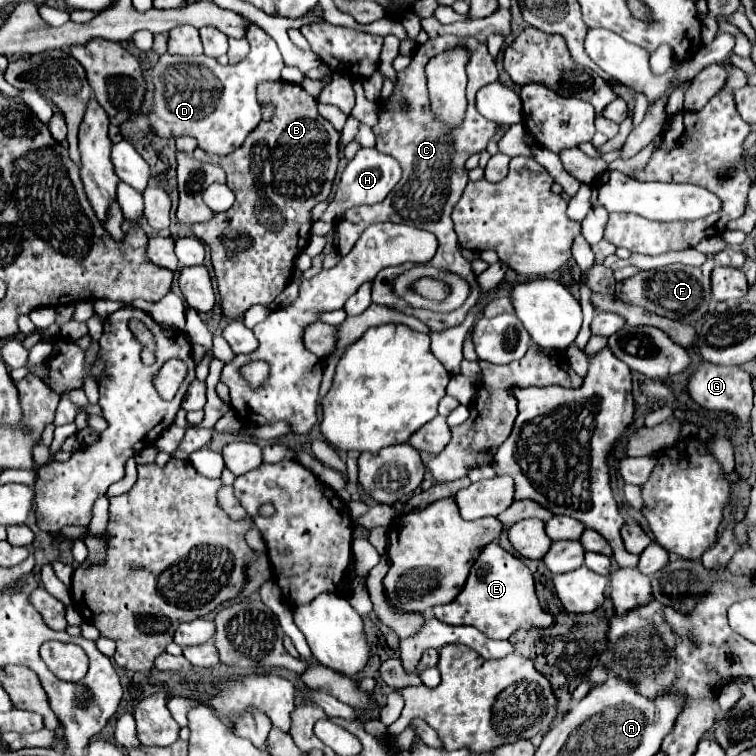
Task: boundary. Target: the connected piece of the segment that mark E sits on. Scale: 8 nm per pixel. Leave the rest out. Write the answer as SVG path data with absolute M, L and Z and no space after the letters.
M496 542L488 544L480 552L458 598L442 606L434 606L434 616L452 626L476 626L492 640L508 640L518 630L548 628L554 624L554 616L544 612L536 598L534 576L530 568L524 564L522 558L506 552Z

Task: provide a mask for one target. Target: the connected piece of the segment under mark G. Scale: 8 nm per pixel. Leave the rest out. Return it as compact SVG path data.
M704 362L690 378L688 384L690 396L704 406L706 410L722 410L722 412L730 412L736 414L740 420L748 420L750 418L750 410L752 410L752 384L750 384L750 376L738 368L738 366L716 366L710 362Z

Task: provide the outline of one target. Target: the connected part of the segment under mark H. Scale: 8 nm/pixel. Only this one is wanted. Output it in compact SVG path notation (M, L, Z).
M362 148L358 150L358 154L348 162L344 174L342 174L342 180L338 184L338 190L334 194L334 200L330 202L328 210L322 214L322 222L330 222L330 224L336 224L338 218L344 214L344 210L348 208L354 208L354 206L362 206L362 204L376 204L376 202L382 202L390 192L392 188L398 184L400 180L400 164L388 156L388 154L382 154L378 152L376 148Z

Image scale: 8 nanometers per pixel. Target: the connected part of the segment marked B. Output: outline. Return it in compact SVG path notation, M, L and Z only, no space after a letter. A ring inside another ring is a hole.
M284 80L260 82L258 98L260 102L274 106L272 120L262 120L238 150L220 160L220 166L226 170L226 184L236 196L234 206L228 212L216 214L208 224L192 226L192 232L212 250L212 266L222 296L222 312L230 322L240 320L252 306L268 306L288 286L292 280L290 276L294 272L294 262L310 242L310 212L318 202L330 196L340 162L340 134L326 118L318 114L314 98L304 88Z

